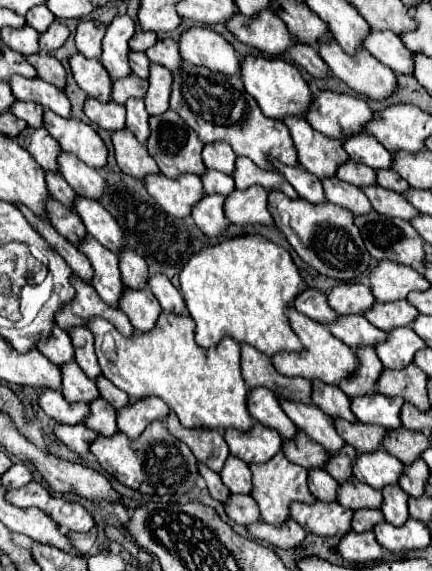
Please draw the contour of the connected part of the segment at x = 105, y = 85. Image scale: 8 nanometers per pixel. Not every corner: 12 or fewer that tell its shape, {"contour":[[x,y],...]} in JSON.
{"contour":[[70,57],[78,87],[102,103],[112,99],[112,79],[100,61]]}

